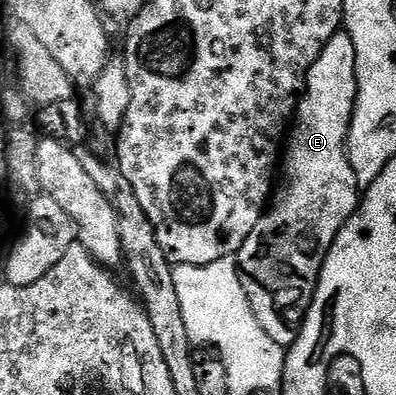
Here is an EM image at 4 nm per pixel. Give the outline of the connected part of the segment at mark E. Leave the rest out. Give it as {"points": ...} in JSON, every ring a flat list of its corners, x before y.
{"points":[[344,30,333,35,331,42,327,42,327,46,323,46,323,54,319,54,319,58,315,62,315,66,311,66,309,77,305,83,305,93,301,96,301,103,297,106,297,114,295,123,287,137,287,151,283,156,283,176,285,172,285,181,280,181,279,191,276,193,275,199,268,205,267,211,261,217,259,226,255,226,255,230,251,230,251,238,247,238,247,242,243,242,239,253,239,268,246,277,249,276,265,291,267,299,273,303,273,308,277,311,277,316,273,316,267,320,267,331,274,340,282,345,292,345,295,339,294,329,289,329,285,324,300,325,304,321,305,315,309,312,309,304,313,300,313,295,317,293,317,283,321,280,321,271,325,265,327,254,331,250,331,246,335,242,335,238,339,234,339,230,343,230,343,226,353,217,353,213,357,211,363,196,359,189,359,181,357,179,354,164,349,156,349,132,352,130,353,115,357,109,357,54,355,42,351,38,351,34]]}

